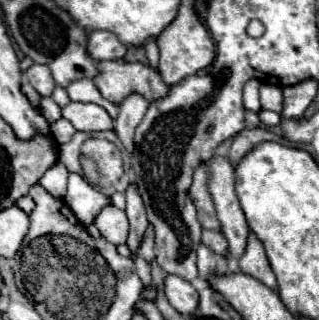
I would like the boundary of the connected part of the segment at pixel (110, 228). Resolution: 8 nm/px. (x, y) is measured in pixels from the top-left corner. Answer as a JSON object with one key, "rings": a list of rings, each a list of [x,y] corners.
{"rings":[[[115,205],[103,207],[93,223],[101,231],[101,235],[107,241],[111,241],[113,245],[127,241],[127,215],[125,215],[125,211],[117,209]]]}

